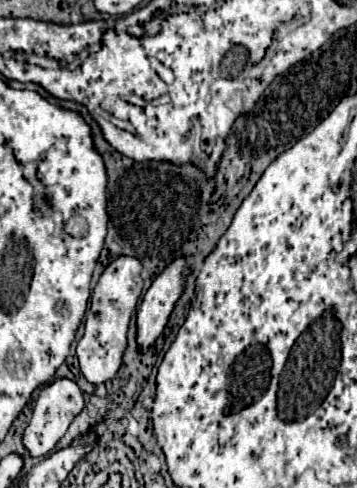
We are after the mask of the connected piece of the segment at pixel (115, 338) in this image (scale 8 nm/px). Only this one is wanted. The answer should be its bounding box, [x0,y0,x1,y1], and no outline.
[76,256,142,384]

